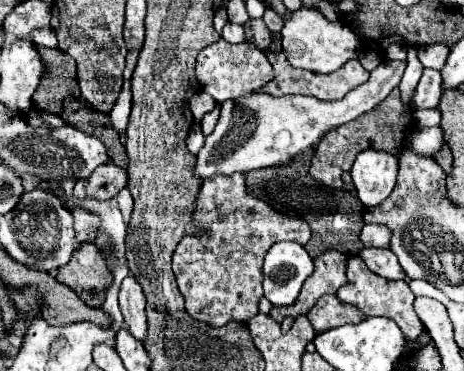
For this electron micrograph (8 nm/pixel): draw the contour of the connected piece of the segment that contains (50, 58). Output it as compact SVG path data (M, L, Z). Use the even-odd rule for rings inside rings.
M37 47L37 51L43 61L43 77L37 91L33 93L33 105L39 111L59 115L63 99L79 91L75 61L59 49Z

